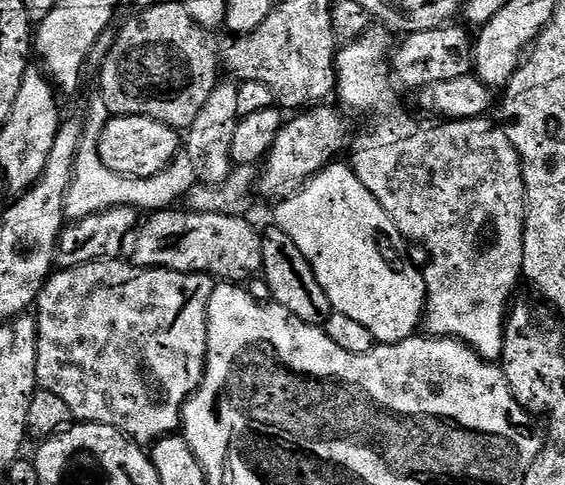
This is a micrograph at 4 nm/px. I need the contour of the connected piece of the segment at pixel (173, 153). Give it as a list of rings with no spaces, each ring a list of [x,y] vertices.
[[[114,115],[99,139],[98,154],[112,171],[129,177],[151,177],[164,171],[179,157],[181,149],[178,148],[184,145],[184,141],[178,137],[181,137],[179,130],[163,121],[140,115]]]

